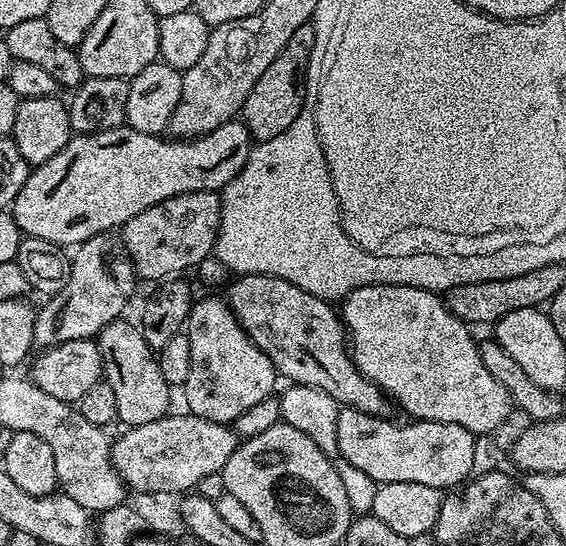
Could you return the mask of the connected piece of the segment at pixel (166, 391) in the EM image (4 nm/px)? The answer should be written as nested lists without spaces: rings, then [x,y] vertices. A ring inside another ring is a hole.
[[[124,319],[112,321],[96,337],[105,382],[112,385],[116,397],[117,422],[126,427],[148,425],[148,421],[166,418],[170,407],[172,388],[164,381],[156,351],[148,345],[142,328],[130,325]]]

